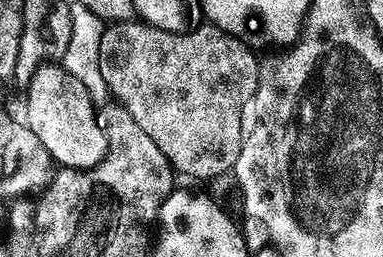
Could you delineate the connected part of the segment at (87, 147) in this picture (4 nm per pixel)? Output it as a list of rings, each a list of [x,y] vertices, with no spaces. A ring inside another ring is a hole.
[[[51,64],[39,70],[29,83],[27,90],[29,90],[29,95],[25,98],[23,118],[31,128],[31,132],[39,136],[43,148],[47,148],[50,159],[58,167],[67,170],[91,170],[98,166],[105,158],[105,149],[109,147],[105,139],[104,125],[99,121],[98,111],[90,100],[87,90],[66,72],[64,65]]]

